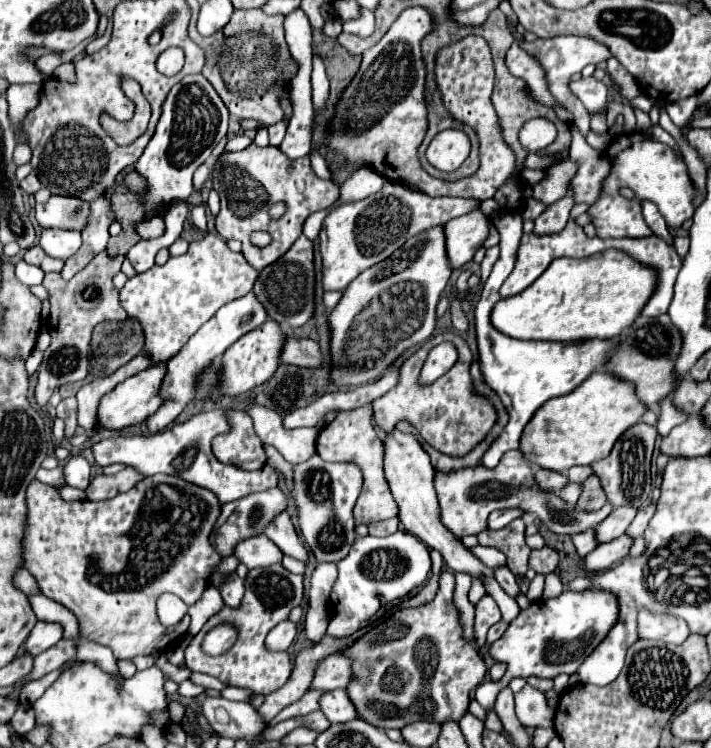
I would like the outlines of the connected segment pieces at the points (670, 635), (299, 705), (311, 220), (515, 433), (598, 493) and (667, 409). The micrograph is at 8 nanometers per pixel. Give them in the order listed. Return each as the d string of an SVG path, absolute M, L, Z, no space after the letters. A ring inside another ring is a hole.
M639 609L637 615L637 633L639 639L655 639L663 643L683 643L687 635L691 633L687 623L675 615L663 615L663 613L651 613L647 609Z
M307 691L299 701L295 701L293 705L285 707L273 721L271 725L277 725L279 721L285 721L289 717L297 717L297 715L309 715L313 711L319 711L319 699L325 691Z
M335 205L329 207L329 209L325 209L325 211L319 211L319 213L313 213L313 215L307 217L307 221L305 221L305 225L303 225L303 235L305 235L307 239L311 239L311 241L317 239L319 231L321 231L321 223L323 223L325 215L327 215L331 209L335 209Z
M497 211L493 215L493 225L501 235L499 241L499 259L493 265L489 279L483 285L481 299L475 307L475 333L477 333L477 349L479 349L479 367L483 371L483 381L499 395L501 403L509 413L509 421L501 435L491 443L491 447L483 455L485 467L495 467L505 451L519 449L519 437L523 427L529 423L531 415L551 397L561 397L571 393L577 385L581 385L593 371L599 369L599 359L603 359L603 351L607 351L609 341L595 339L595 343L535 343L535 341L519 341L507 339L507 335L499 335L495 327L491 327L491 305L499 301L499 287L509 277L515 267L519 241L523 235L523 217L511 211Z
M591 475L587 481L583 481L583 495L577 501L577 507L583 509L599 509L605 505L605 491L601 487L601 481L597 475Z
M665 397L659 401L659 419L657 419L657 433L661 437L665 437L673 427L677 427L679 423L687 421L687 413L683 409L679 409L671 397Z

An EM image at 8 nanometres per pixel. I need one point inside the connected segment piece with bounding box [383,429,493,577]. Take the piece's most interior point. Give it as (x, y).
(408, 471)

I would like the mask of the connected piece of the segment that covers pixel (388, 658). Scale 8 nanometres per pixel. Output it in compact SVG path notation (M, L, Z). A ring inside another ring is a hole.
M441 573L441 585L435 599L427 605L413 609L399 609L387 621L373 627L363 635L351 649L345 651L347 657L355 659L355 683L347 687L359 715L363 721L369 721L375 727L393 727L401 729L413 721L459 721L469 707L471 693L485 679L485 663L477 651L463 639L463 627L459 611L453 603L455 575Z

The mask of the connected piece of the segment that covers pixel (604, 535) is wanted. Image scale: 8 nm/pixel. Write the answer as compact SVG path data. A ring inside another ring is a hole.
M615 507L611 515L595 527L595 541L597 543L609 543L625 533L633 517L637 515L635 507Z

